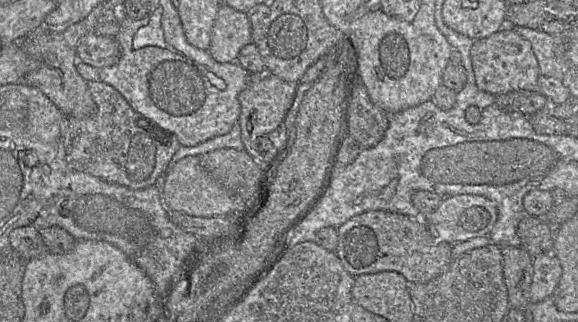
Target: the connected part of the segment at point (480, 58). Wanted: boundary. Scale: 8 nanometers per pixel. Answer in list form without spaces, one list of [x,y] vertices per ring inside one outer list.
[[[505,25],[491,36],[475,40],[471,48],[471,61],[476,84],[482,91],[495,96],[512,91],[538,92],[541,76],[538,60],[531,42],[521,37],[513,25]]]

